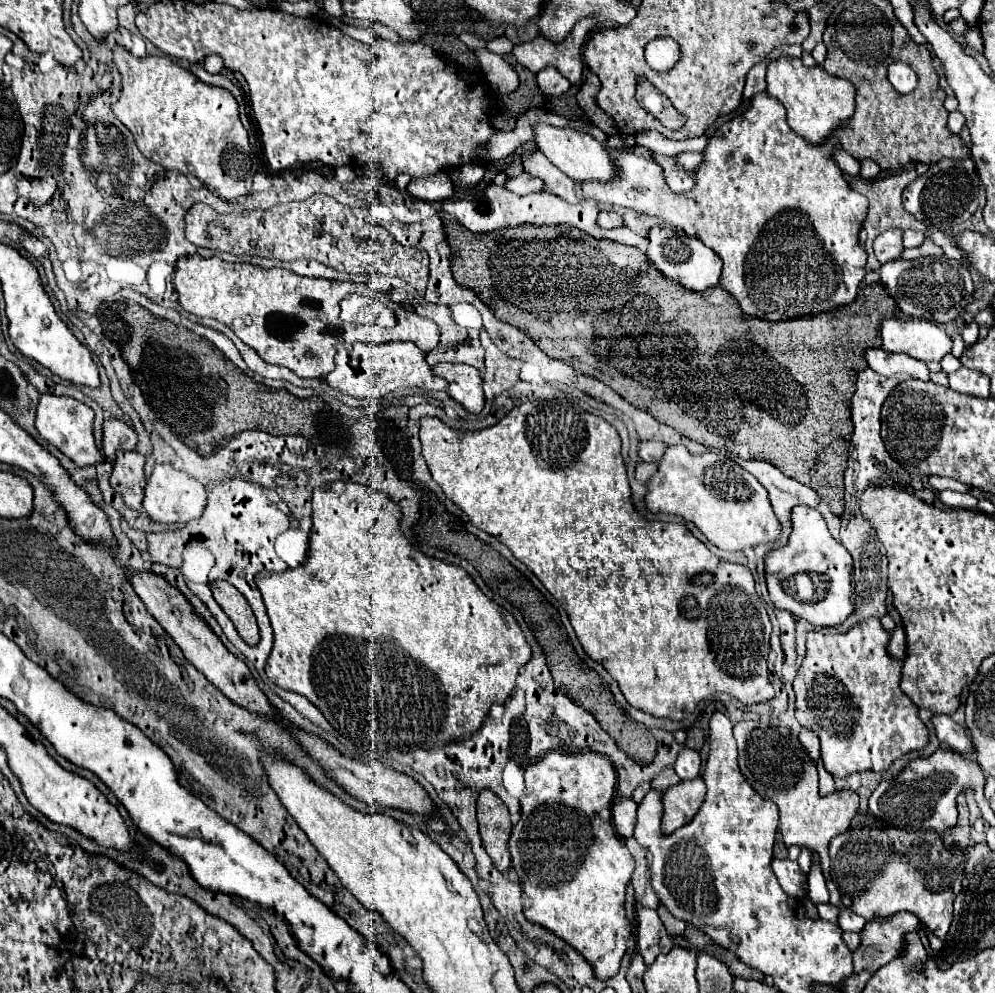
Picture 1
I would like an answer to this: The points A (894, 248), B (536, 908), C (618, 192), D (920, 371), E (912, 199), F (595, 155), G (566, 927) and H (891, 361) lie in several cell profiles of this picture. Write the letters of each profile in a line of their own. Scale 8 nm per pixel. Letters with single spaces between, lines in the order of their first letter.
A
B G
C
D H
E
F

